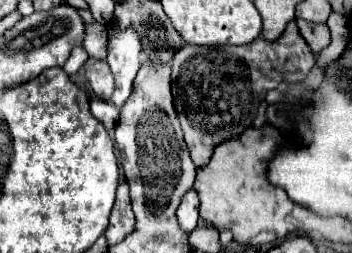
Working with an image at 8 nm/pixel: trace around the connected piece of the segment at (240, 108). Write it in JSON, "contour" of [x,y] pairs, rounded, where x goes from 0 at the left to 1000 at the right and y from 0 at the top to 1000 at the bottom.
{"contour":[[[827,79],[781,166],[736,142],[696,182],[554,182],[520,174],[491,221],[491,387],[554,656],[588,648],[599,593],[634,553],[679,538],[713,498],[753,372],[798,316],[855,324],[889,269],[889,206],[861,166],[844,87]]]}

